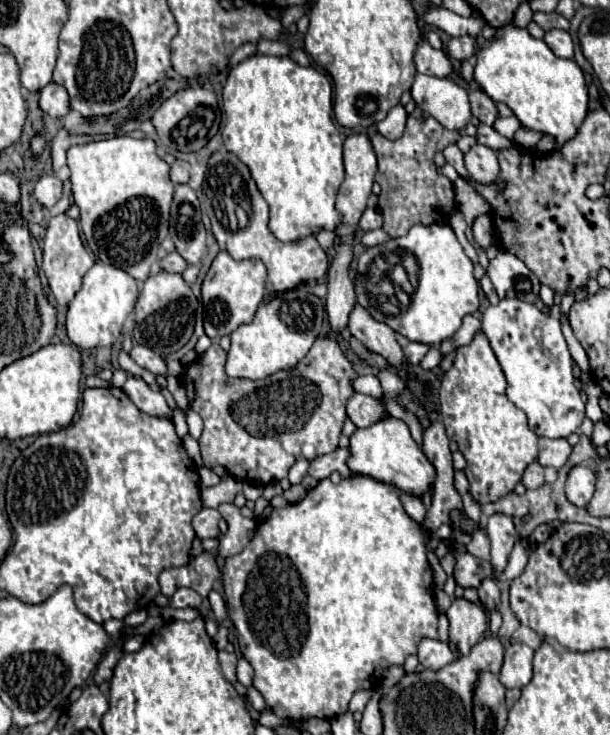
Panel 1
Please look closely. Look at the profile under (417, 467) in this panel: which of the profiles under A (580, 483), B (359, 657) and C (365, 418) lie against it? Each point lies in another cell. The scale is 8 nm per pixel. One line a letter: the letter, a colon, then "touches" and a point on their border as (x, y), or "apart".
A: apart
B: touches (377, 480)
C: touches (372, 423)

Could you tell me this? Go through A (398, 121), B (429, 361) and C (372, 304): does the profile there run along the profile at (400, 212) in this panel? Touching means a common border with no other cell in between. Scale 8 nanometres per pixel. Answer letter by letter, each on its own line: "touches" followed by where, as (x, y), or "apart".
A: touches (397, 138)
B: apart
C: touches (419, 224)

